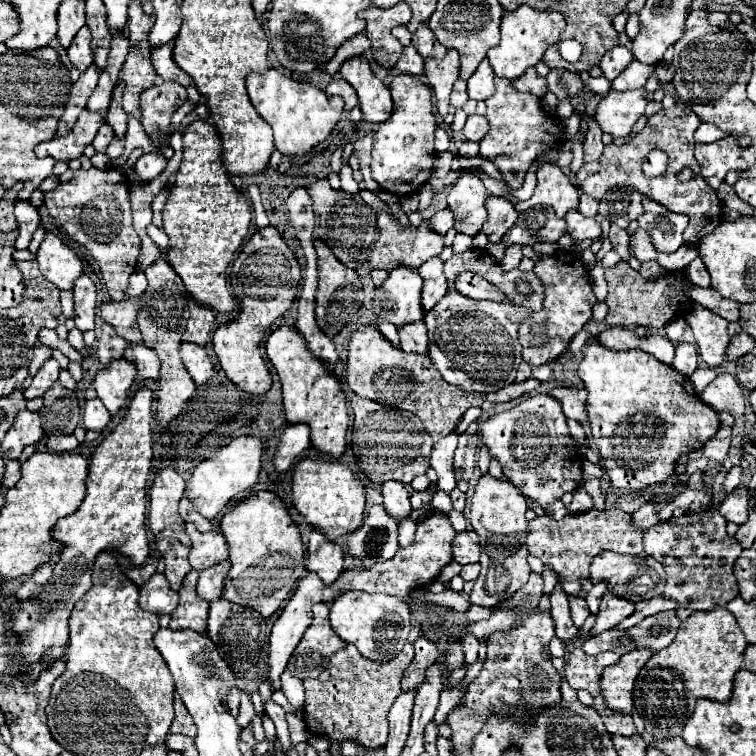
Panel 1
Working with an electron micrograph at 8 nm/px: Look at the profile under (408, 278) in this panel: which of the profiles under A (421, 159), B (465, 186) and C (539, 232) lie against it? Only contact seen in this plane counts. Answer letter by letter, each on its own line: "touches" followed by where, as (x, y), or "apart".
A: apart
B: apart
C: apart

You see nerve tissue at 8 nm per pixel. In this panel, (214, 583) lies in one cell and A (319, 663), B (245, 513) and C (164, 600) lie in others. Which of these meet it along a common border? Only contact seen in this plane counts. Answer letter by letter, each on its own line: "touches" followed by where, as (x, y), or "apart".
A: apart
B: touches (225, 577)
C: apart

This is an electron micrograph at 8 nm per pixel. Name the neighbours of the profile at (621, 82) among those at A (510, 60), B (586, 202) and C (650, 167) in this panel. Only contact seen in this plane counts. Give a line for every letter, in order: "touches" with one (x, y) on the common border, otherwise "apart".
A: apart
B: apart
C: apart

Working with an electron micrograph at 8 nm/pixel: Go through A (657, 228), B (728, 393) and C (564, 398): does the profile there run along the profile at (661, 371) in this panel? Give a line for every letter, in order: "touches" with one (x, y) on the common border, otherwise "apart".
A: apart
B: touches (706, 404)
C: touches (585, 405)

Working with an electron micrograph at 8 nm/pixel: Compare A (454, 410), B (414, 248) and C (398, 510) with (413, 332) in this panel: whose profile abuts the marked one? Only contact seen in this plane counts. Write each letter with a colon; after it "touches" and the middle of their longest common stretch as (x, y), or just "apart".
A: touches (412, 351)
B: apart
C: apart

